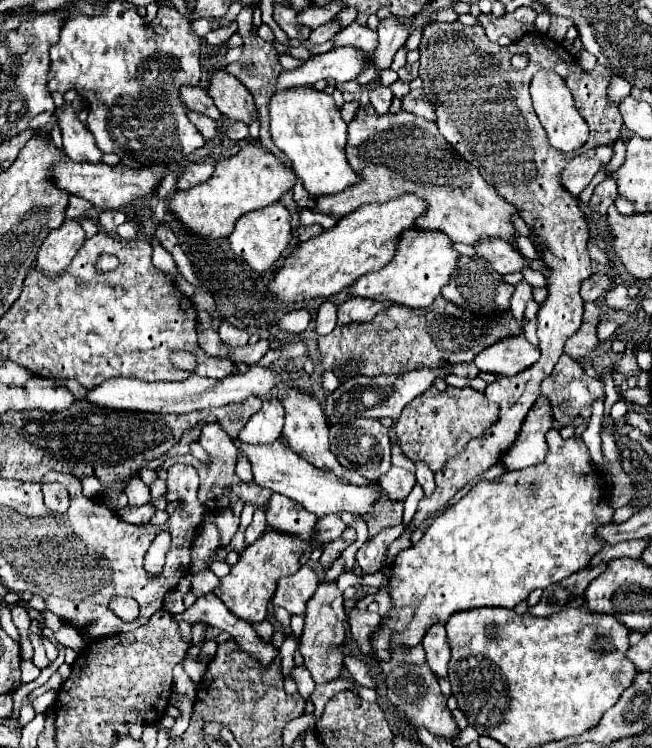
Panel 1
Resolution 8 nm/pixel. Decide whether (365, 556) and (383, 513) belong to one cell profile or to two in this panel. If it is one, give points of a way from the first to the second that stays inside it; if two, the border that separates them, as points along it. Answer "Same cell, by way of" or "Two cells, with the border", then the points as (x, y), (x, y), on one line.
Two cells, with the border (369, 538), (374, 537), (374, 535), (377, 535), (386, 527), (402, 524)

